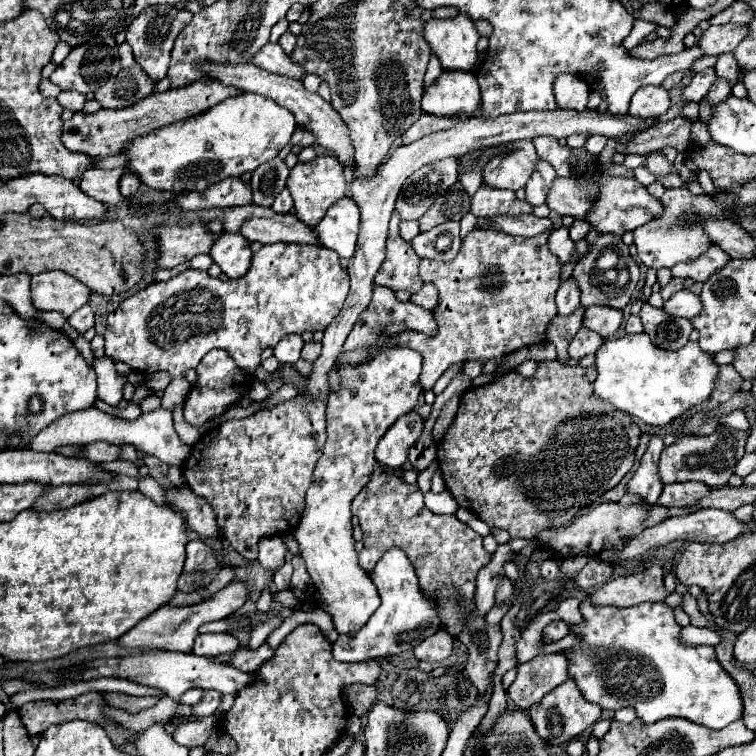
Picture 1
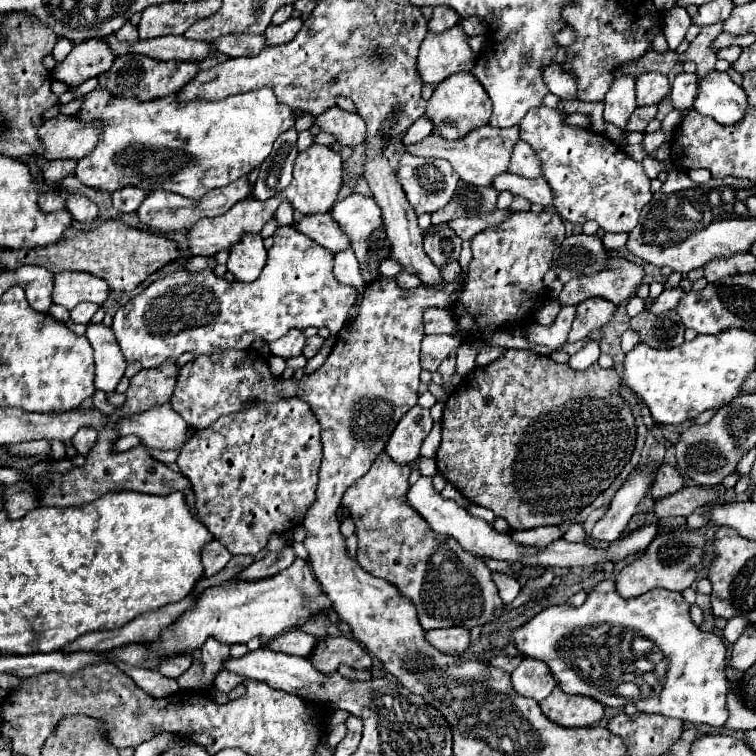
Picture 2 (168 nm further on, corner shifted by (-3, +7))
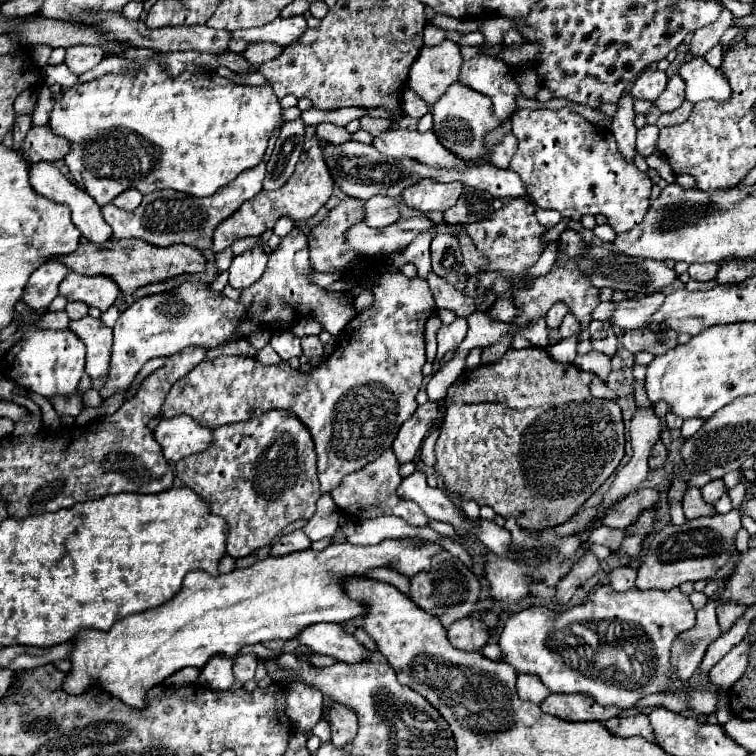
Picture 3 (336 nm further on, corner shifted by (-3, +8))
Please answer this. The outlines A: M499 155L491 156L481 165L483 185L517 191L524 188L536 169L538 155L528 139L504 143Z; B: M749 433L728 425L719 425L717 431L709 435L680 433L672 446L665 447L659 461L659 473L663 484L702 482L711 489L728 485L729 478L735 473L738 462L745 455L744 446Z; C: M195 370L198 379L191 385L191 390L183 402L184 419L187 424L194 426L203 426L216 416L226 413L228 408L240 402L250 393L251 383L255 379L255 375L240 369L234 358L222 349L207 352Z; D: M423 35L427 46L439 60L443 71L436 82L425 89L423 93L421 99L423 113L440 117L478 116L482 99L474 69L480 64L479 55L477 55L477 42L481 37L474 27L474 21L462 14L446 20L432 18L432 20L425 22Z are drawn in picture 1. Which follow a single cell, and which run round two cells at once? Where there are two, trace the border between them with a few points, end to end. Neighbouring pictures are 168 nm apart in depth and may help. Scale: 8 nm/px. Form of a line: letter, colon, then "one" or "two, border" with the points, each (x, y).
A: one
B: one
C: one
D: two, border (443, 71), (458, 70), (473, 71)

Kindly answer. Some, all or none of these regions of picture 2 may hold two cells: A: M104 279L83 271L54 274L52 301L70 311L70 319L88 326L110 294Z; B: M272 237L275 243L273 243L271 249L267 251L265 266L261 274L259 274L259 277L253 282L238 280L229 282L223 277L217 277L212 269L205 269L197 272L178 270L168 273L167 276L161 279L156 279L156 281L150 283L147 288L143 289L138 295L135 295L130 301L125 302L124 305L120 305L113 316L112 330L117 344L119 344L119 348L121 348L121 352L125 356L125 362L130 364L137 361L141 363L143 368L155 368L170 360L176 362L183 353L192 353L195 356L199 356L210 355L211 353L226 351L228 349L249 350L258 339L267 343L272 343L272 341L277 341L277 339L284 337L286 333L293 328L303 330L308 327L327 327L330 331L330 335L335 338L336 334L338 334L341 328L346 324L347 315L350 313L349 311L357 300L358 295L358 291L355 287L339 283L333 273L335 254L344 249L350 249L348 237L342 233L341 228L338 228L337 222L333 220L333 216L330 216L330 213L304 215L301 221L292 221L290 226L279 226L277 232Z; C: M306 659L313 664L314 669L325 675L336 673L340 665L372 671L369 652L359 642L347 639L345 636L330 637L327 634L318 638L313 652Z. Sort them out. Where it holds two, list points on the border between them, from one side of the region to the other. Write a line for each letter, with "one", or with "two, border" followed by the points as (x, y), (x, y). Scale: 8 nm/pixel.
A: two, border (100, 306), (96, 302), (84, 301), (77, 304), (71, 311)
B: two, border (289, 226), (328, 248), (334, 254)
C: one

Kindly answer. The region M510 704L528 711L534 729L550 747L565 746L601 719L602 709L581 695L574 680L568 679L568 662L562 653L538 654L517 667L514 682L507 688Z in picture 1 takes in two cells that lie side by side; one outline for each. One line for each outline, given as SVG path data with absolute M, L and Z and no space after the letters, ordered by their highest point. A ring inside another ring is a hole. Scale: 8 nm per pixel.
M562 653L538 654L518 665L516 678L507 688L510 704L528 711L567 679L568 662Z
M567 679L563 684L546 694L541 703L528 709L538 737L550 747L565 746L574 738L582 735L584 730L593 727L593 724L596 724L601 719L601 712L600 706L583 698L578 685L571 679Z

